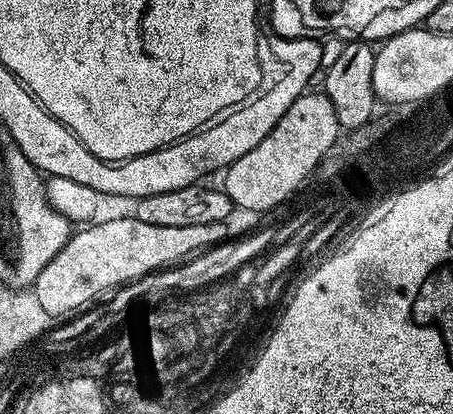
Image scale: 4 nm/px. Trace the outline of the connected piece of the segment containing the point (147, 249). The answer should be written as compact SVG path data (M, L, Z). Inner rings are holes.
M236 208L229 218L218 224L190 224L190 228L162 228L159 224L142 224L142 220L135 217L77 229L58 256L54 256L54 260L50 260L50 264L38 272L34 297L48 318L60 320L75 315L107 290L108 294L147 274L172 267L174 258L185 263L195 259L195 254L203 255L206 244L216 248L220 246L219 242L227 238L236 240L247 235L259 218L262 218L261 211Z

